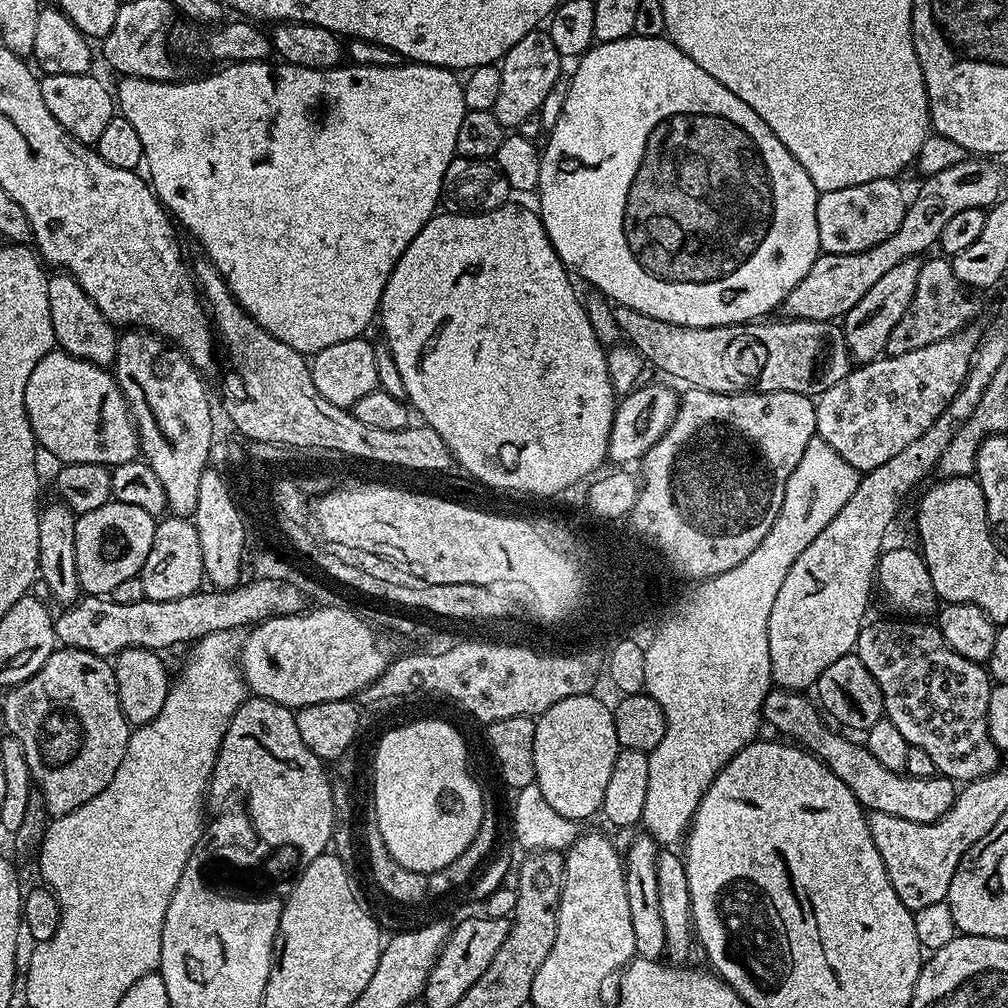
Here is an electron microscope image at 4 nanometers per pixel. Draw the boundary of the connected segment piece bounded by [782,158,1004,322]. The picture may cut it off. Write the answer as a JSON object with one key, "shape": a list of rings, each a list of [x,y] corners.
{"shape":[[[965,158],[959,160],[954,166],[946,166],[946,170],[938,170],[938,174],[927,177],[923,181],[925,184],[917,190],[916,197],[913,200],[911,197],[907,201],[902,226],[898,226],[898,230],[894,230],[894,234],[890,234],[890,238],[886,238],[886,242],[882,242],[877,248],[870,249],[869,252],[860,253],[859,256],[830,256],[827,254],[817,256],[814,266],[810,266],[810,270],[806,270],[806,278],[802,278],[802,282],[798,282],[798,286],[794,286],[794,290],[784,299],[783,315],[789,320],[832,322],[837,318],[843,318],[860,301],[862,294],[866,294],[866,290],[870,290],[870,286],[874,286],[874,282],[878,282],[889,270],[894,270],[894,266],[898,266],[896,260],[903,261],[900,256],[903,256],[905,260],[910,260],[908,252],[913,252],[915,257],[919,257],[931,244],[933,247],[939,241],[946,222],[950,222],[950,218],[954,218],[954,214],[958,214],[961,210],[974,210],[975,208],[987,210],[1001,199],[1003,192],[1000,191],[1004,188],[1004,176],[996,164],[999,163],[988,158]]]}

